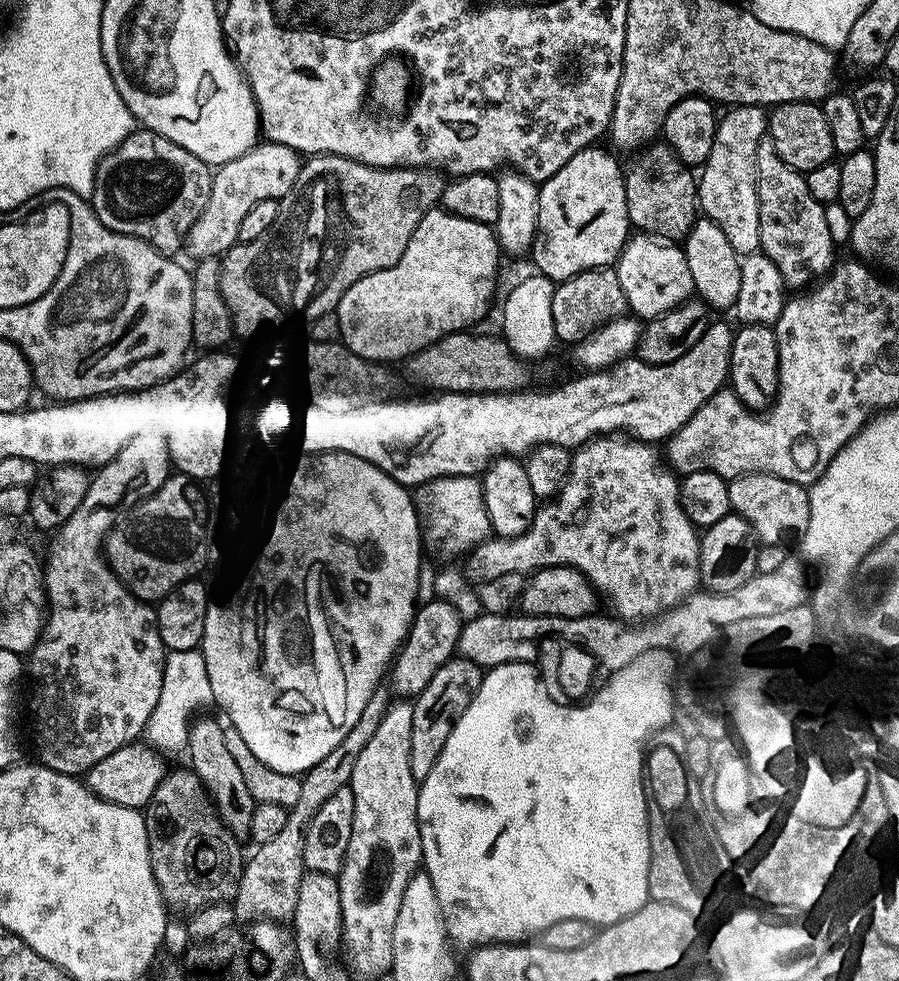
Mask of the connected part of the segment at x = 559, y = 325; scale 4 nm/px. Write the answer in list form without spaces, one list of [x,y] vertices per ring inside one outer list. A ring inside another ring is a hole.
[[[615,267],[591,268],[585,272],[579,272],[570,279],[561,280],[556,284],[552,303],[556,339],[561,345],[575,346],[628,311],[626,294],[622,294],[622,282],[618,282]]]

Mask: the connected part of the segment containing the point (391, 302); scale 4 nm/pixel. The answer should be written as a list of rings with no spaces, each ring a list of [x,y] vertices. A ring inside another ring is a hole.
[[[439,206],[432,208],[422,218],[422,222],[418,222],[418,230],[414,230],[414,234],[410,238],[402,258],[398,258],[398,262],[394,262],[394,266],[390,266],[386,270],[378,270],[374,274],[366,274],[361,280],[354,282],[354,286],[350,286],[346,290],[346,294],[342,294],[340,303],[334,309],[340,323],[339,339],[344,347],[351,350],[354,354],[358,354],[363,360],[371,360],[373,362],[401,360],[401,362],[404,362],[422,351],[426,346],[438,342],[452,332],[463,332],[471,329],[471,324],[478,323],[487,314],[488,307],[492,304],[492,295],[496,292],[496,275],[500,272],[500,256],[502,257],[502,249],[500,243],[496,241],[493,225],[483,224],[482,222],[470,222],[470,218],[458,218]]]

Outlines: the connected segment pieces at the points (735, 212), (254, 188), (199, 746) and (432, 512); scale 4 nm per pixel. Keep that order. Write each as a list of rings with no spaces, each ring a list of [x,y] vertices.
[[[737,104],[719,117],[714,146],[698,172],[698,208],[726,234],[730,246],[741,258],[760,247],[756,155],[758,142],[768,130],[768,112],[759,104]]]
[[[260,142],[257,143],[255,148],[251,148],[249,152],[243,152],[238,158],[219,165],[212,177],[210,198],[206,202],[202,214],[198,214],[198,218],[190,226],[186,237],[186,252],[188,248],[189,254],[192,255],[191,259],[193,261],[210,260],[223,257],[224,253],[229,252],[238,242],[238,229],[242,218],[246,218],[246,213],[257,202],[266,202],[267,200],[279,202],[283,200],[284,195],[292,189],[294,182],[298,178],[301,163],[301,153],[294,151],[290,146]]]
[[[208,716],[202,717],[201,720],[193,719],[188,729],[186,752],[192,755],[190,767],[204,783],[208,798],[215,806],[222,823],[233,830],[239,830],[239,828],[247,830],[258,802],[246,787],[242,770],[238,770],[238,762],[234,762],[234,754],[230,754],[228,736],[220,729],[219,722],[211,720]]]
[[[439,476],[423,485],[424,504],[428,507],[426,536],[441,544],[448,552],[467,553],[482,541],[489,539],[492,523],[486,514],[484,486],[474,476]]]

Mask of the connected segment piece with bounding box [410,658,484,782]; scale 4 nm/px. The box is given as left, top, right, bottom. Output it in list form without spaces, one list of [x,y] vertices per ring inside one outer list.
[[[453,658],[440,667],[438,674],[415,697],[412,704],[412,729],[410,730],[410,774],[418,782],[424,781],[426,774],[434,766],[446,738],[456,724],[456,719],[466,710],[484,681],[484,672],[474,662]]]

